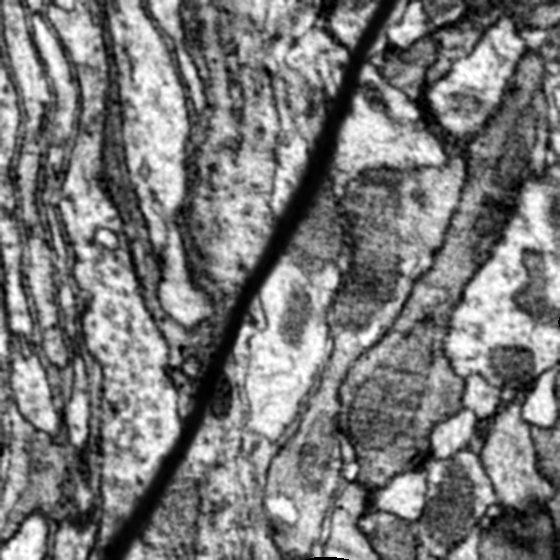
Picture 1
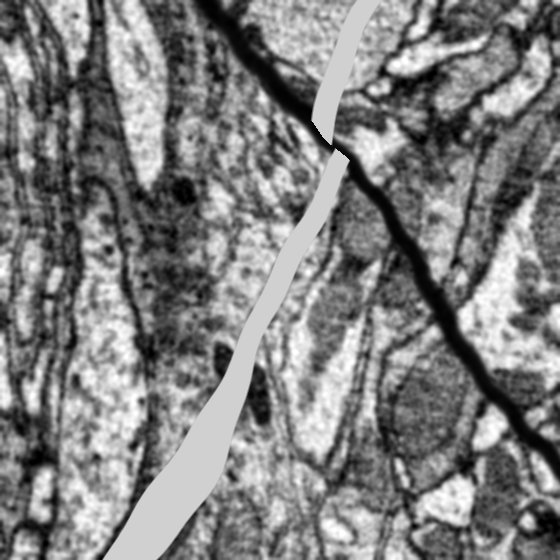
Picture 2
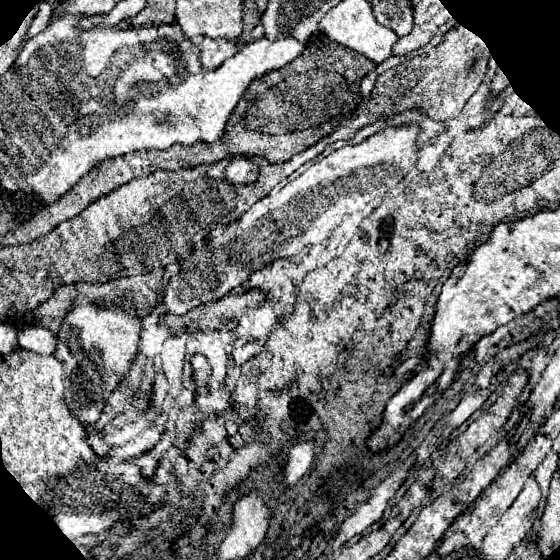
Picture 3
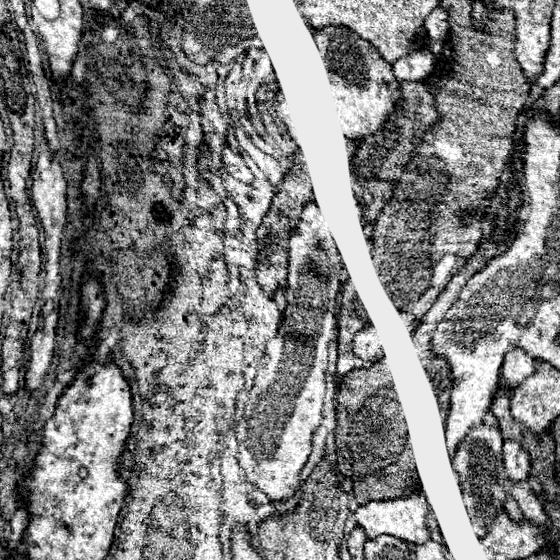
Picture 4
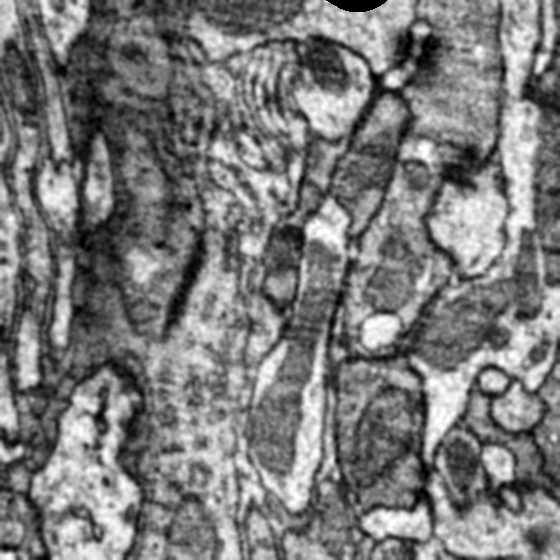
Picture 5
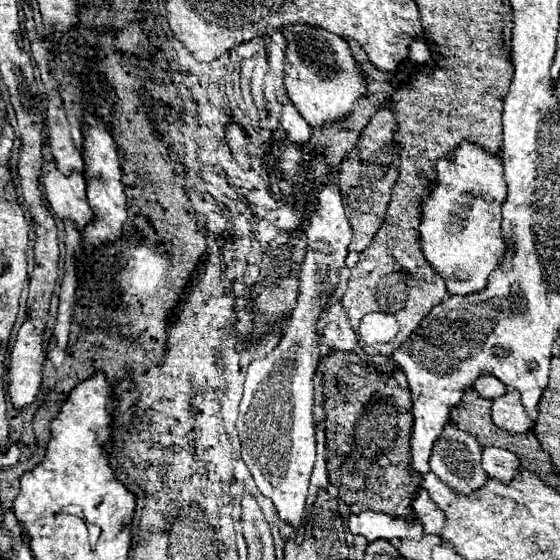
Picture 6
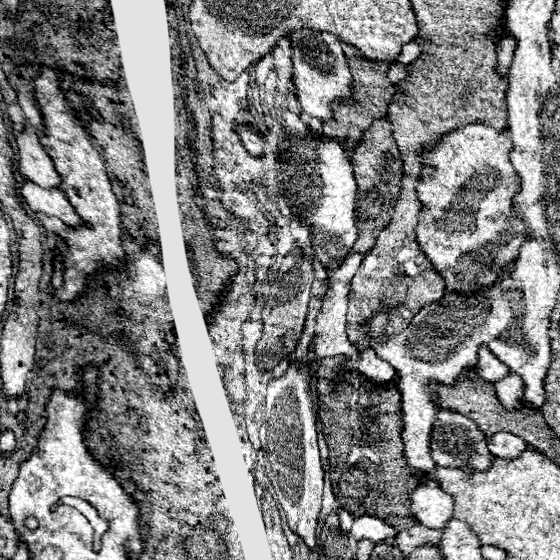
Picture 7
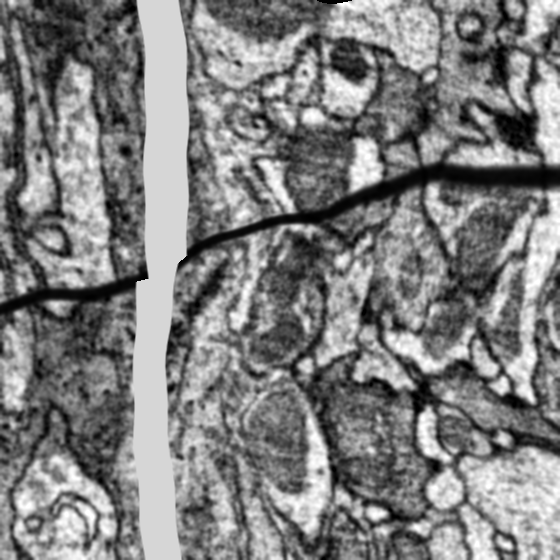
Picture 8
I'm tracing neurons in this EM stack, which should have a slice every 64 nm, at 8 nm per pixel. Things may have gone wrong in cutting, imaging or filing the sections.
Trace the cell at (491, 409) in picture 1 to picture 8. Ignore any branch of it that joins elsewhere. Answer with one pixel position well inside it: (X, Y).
(483, 363)

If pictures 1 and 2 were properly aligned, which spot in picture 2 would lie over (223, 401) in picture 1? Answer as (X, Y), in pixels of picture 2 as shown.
(263, 403)

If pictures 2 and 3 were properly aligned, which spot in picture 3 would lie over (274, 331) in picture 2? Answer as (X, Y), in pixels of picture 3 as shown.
(336, 242)

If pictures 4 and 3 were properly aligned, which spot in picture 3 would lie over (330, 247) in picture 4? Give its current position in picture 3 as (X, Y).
(194, 269)

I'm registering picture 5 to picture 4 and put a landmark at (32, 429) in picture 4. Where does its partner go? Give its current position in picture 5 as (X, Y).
(52, 420)

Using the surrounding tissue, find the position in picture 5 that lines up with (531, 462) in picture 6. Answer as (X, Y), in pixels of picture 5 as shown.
(528, 457)

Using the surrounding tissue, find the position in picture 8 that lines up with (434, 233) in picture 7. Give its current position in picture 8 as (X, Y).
(448, 196)

